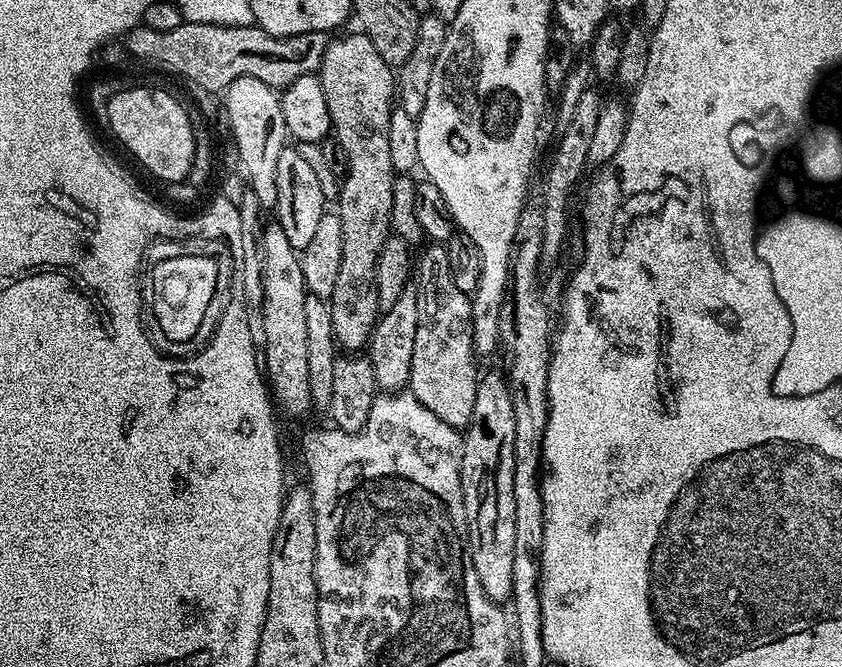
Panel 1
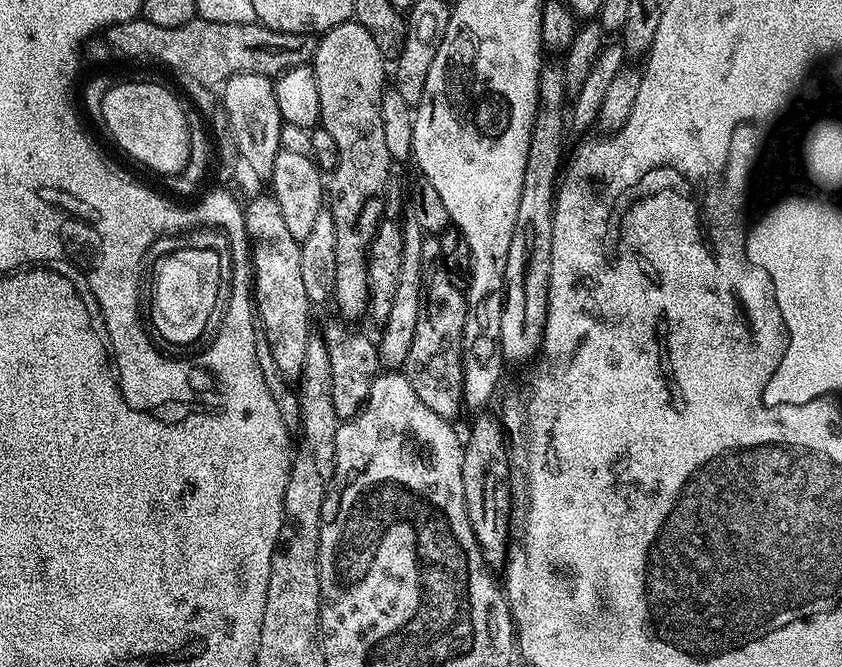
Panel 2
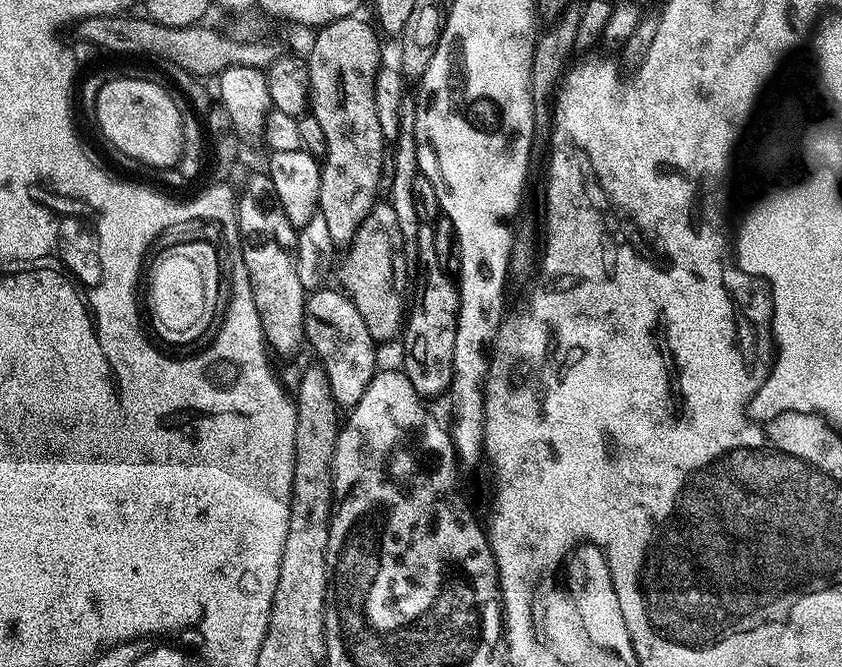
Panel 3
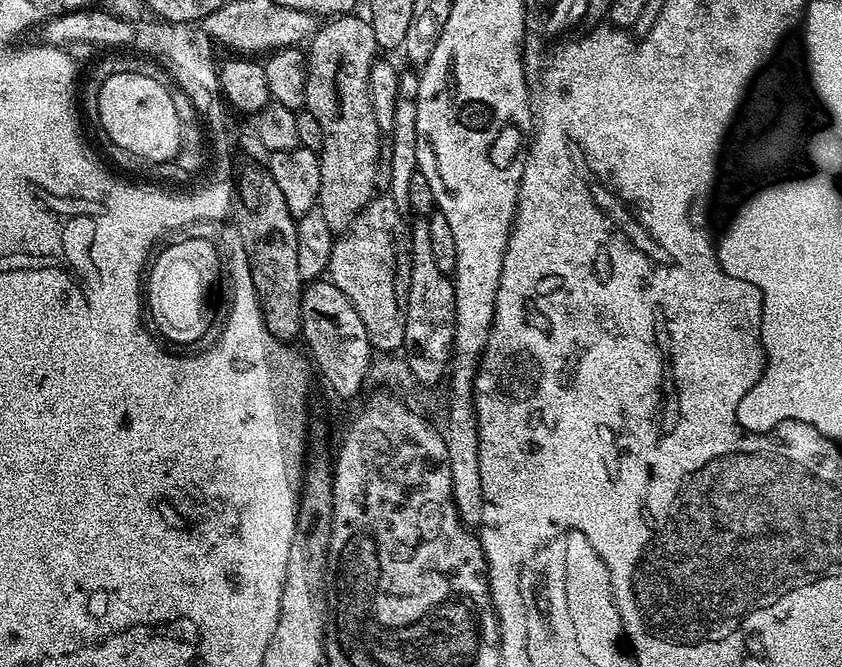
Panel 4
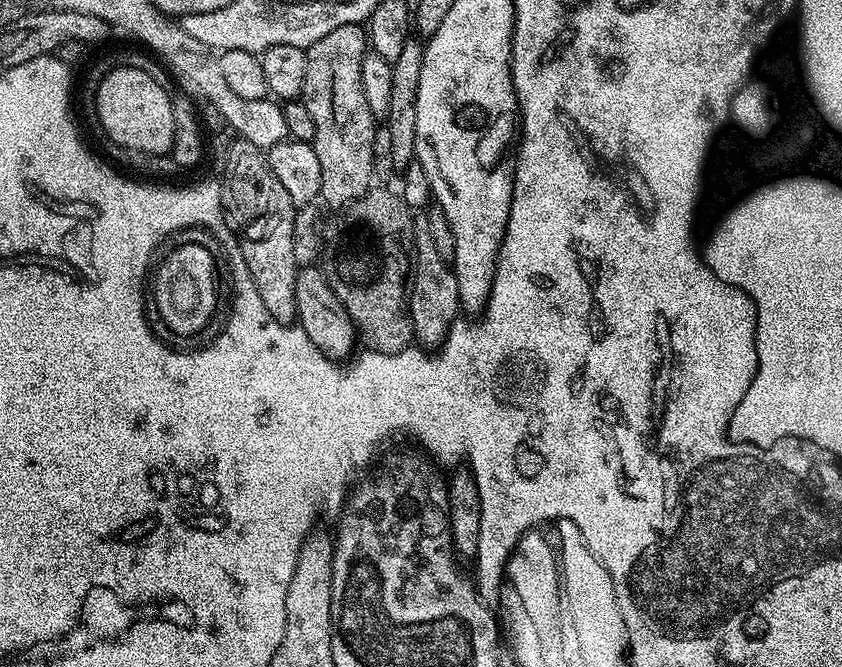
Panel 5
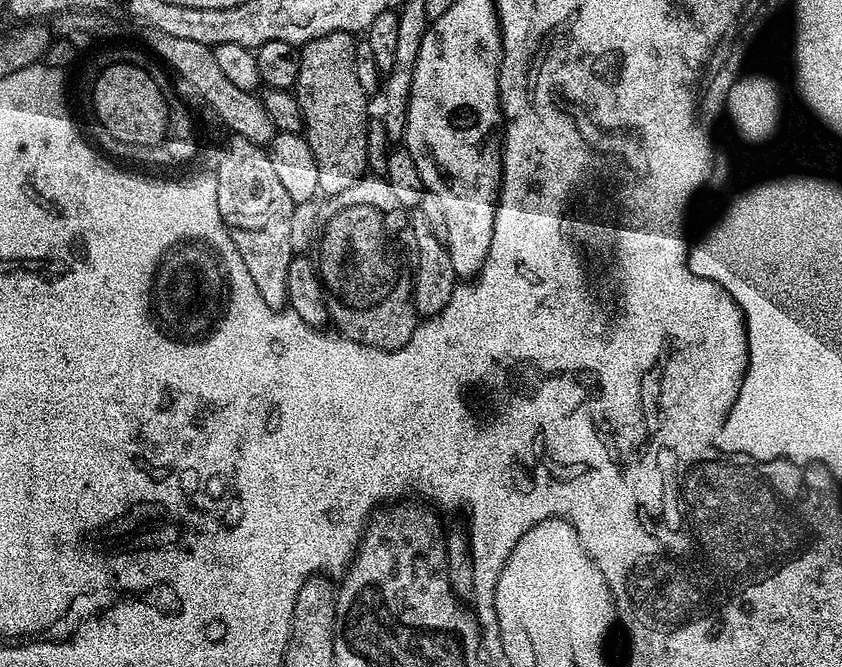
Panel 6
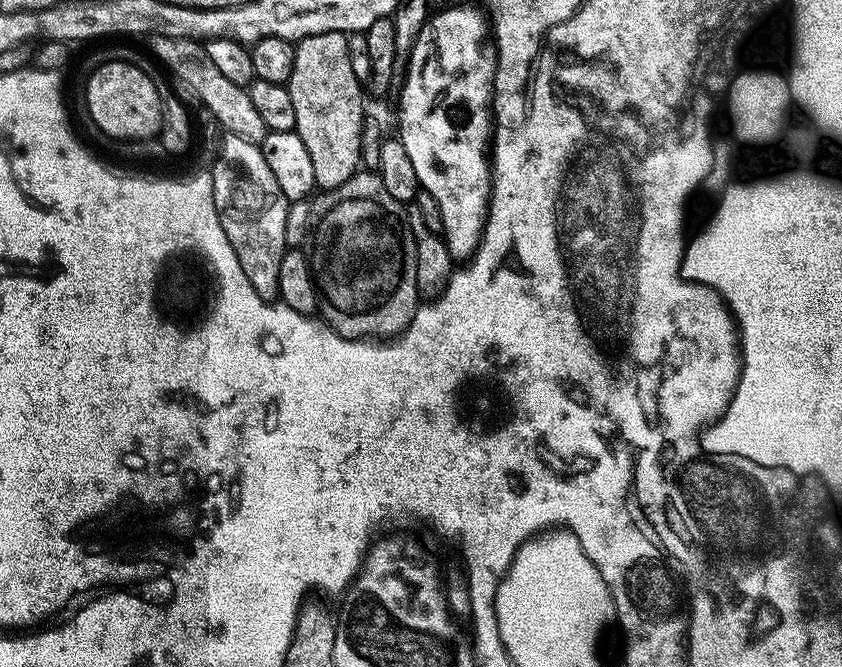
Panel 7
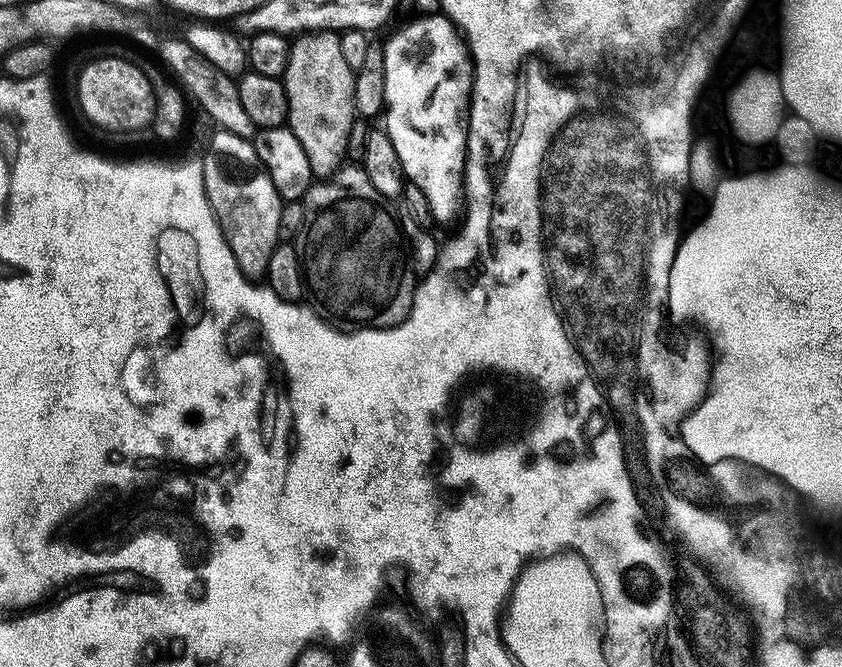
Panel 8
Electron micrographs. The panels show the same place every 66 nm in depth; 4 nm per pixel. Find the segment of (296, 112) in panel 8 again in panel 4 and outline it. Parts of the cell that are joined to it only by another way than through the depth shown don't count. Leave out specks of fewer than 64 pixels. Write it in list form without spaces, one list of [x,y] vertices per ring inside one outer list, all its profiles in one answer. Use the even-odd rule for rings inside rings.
[[[345,14],[321,23],[306,48],[306,111],[318,118],[324,139],[324,148],[318,154],[318,210],[334,234],[343,234],[378,192],[375,172],[382,133],[374,122],[370,102],[370,66],[378,59],[378,49],[371,23],[363,15],[356,15]]]

